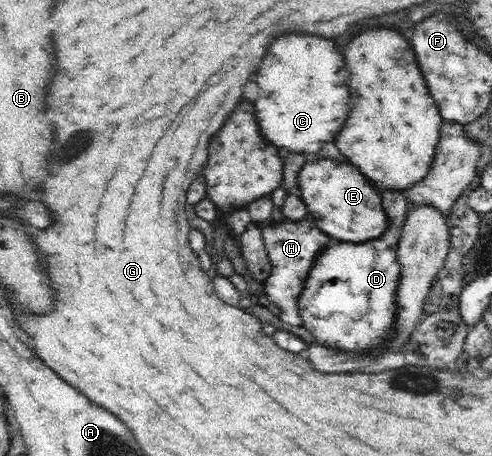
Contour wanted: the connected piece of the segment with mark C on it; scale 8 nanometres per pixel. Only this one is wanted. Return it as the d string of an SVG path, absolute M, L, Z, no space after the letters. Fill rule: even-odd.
M287 34L275 40L263 58L259 70L255 72L255 82L259 84L259 98L255 100L257 122L265 138L275 146L289 148L291 152L319 152L325 142L335 140L341 126L349 116L349 70L343 56L337 52L335 42L319 38L315 34Z

